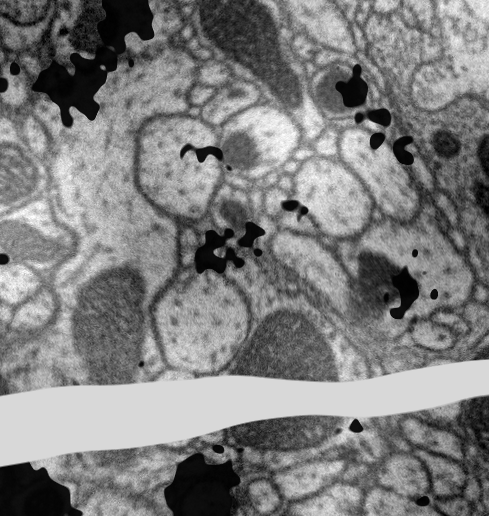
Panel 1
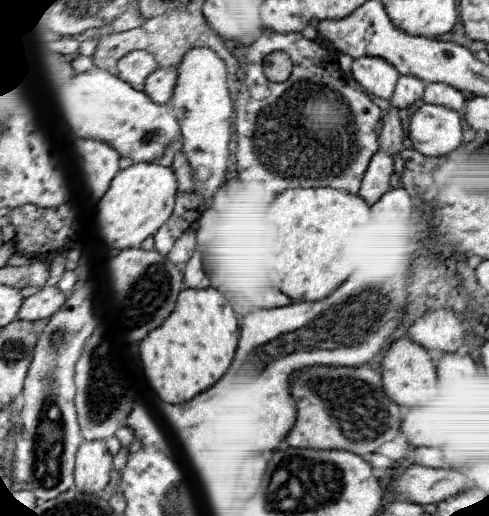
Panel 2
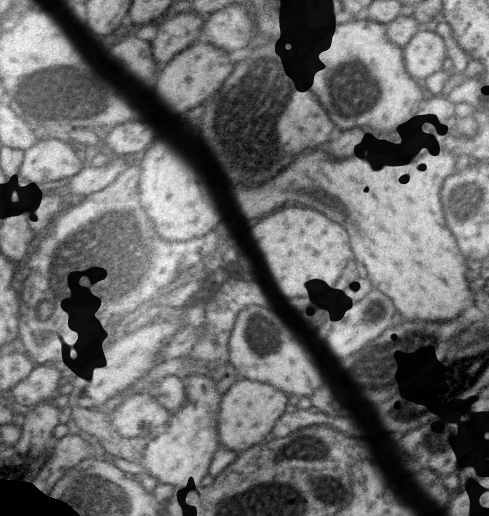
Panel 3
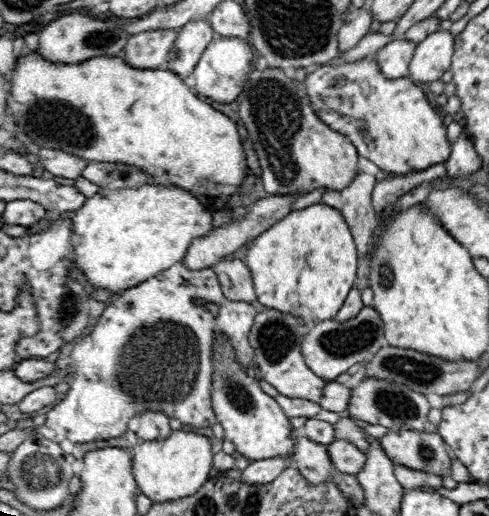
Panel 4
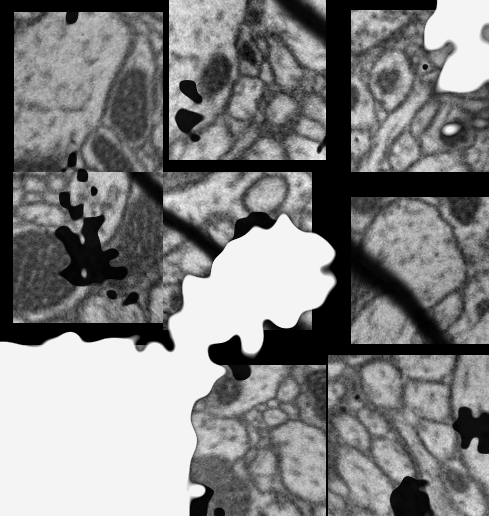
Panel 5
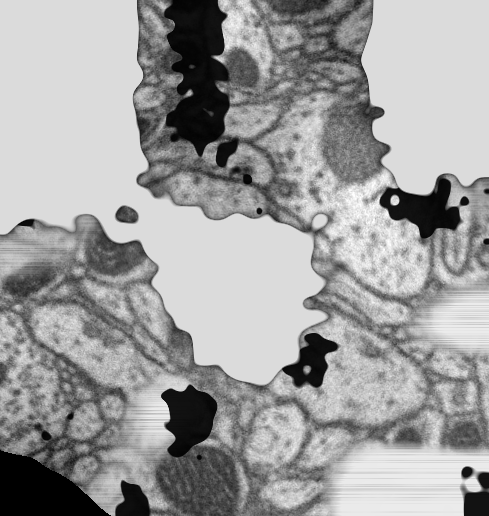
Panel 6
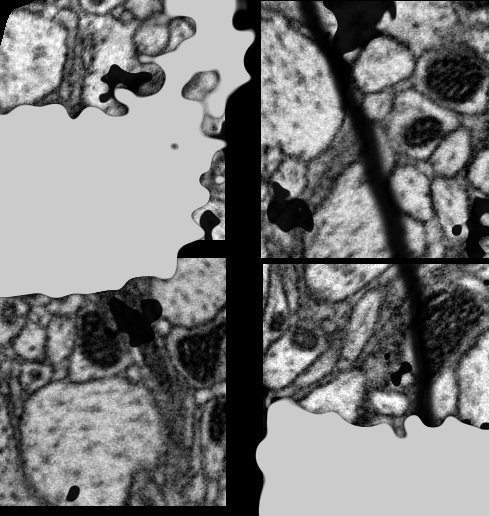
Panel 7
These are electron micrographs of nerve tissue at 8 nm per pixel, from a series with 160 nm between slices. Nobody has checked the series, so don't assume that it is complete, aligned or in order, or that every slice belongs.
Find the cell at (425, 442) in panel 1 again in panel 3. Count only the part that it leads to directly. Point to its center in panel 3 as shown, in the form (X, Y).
(39, 422)

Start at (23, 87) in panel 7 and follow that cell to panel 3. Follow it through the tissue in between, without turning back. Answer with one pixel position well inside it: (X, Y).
(250, 407)

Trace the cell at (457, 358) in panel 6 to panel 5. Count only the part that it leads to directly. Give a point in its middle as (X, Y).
(247, 90)

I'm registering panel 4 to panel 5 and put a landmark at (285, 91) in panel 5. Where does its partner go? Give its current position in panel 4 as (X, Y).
(43, 200)

